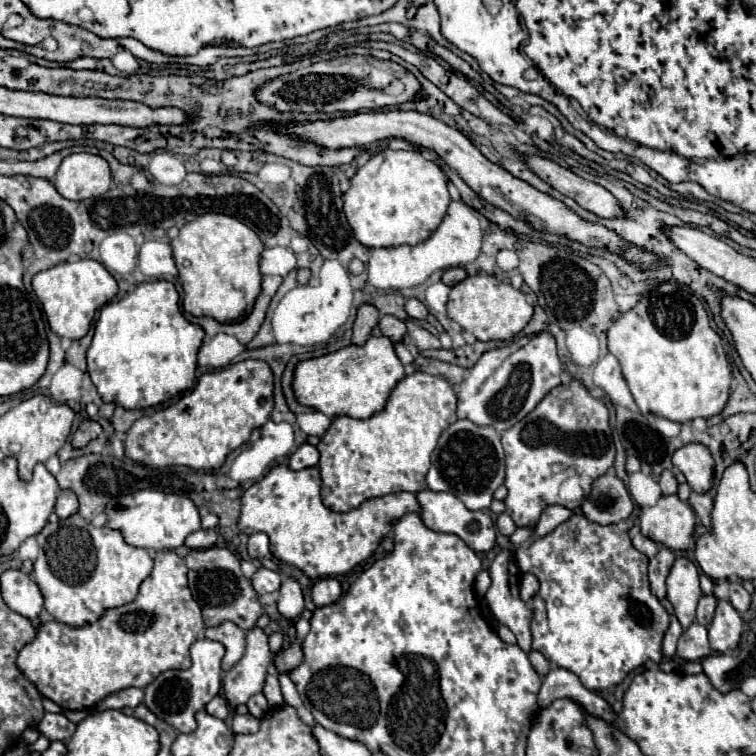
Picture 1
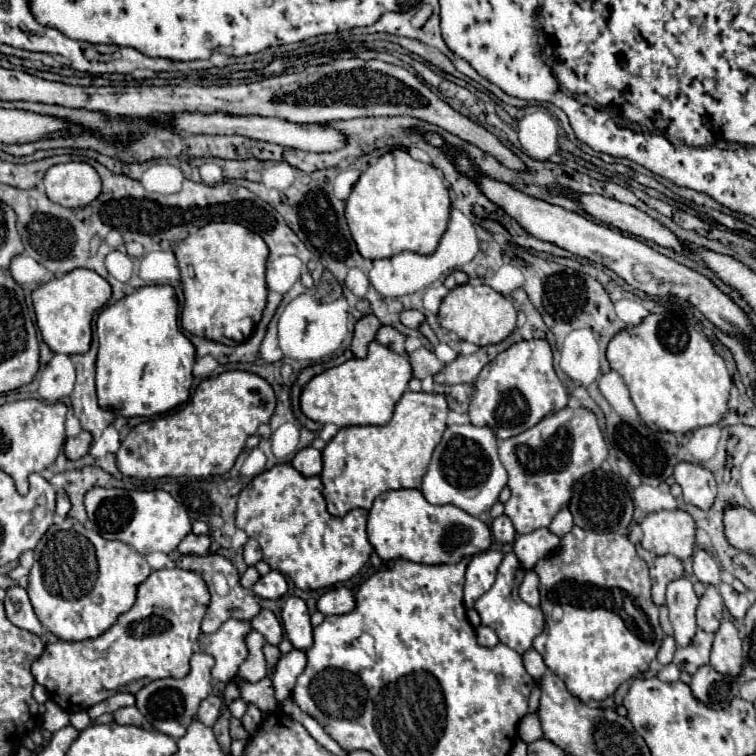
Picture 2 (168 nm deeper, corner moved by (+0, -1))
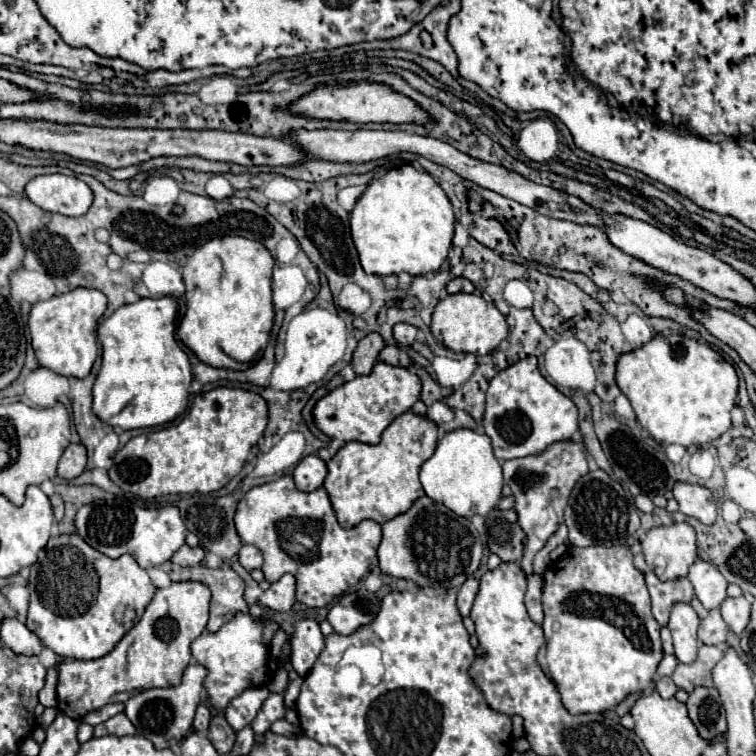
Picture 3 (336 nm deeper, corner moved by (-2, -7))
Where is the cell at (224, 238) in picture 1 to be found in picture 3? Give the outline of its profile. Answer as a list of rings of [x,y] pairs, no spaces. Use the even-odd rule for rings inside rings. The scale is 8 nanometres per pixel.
[[[219,237],[199,247],[183,267],[187,313],[177,327],[178,339],[201,363],[217,369],[247,371],[267,347],[273,327],[271,273],[273,257],[259,243],[245,237]]]

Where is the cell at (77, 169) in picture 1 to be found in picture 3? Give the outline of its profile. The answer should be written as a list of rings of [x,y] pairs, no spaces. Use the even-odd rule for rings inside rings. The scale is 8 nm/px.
[[[55,173],[31,179],[25,185],[25,197],[43,211],[79,217],[91,207],[93,193],[81,179]]]

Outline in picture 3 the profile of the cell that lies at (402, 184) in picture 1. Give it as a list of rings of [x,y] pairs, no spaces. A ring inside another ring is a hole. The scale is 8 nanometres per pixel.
[[[403,165],[373,181],[351,211],[351,239],[365,273],[379,277],[435,273],[447,259],[455,215],[451,201],[427,171]]]

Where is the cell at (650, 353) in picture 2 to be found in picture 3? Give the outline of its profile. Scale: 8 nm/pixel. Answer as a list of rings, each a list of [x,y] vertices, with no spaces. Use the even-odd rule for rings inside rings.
[[[659,333],[643,347],[623,355],[619,359],[617,385],[623,395],[631,401],[637,415],[637,423],[651,433],[659,445],[679,443],[683,447],[707,445],[719,439],[731,427],[731,409],[735,407],[738,395],[738,377],[733,369],[717,351],[711,347],[691,347],[693,339],[679,333]]]

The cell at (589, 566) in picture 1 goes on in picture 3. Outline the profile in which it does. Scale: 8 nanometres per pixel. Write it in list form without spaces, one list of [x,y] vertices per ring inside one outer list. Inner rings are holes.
[[[627,545],[615,547],[569,547],[569,551],[553,561],[543,573],[543,609],[545,609],[545,649],[539,665],[545,675],[555,681],[563,707],[571,715],[603,713],[617,707],[627,695],[645,691],[663,657],[659,623],[655,623],[649,605],[649,591],[643,573],[633,567],[633,553]],[[559,623],[559,631],[553,625]]]

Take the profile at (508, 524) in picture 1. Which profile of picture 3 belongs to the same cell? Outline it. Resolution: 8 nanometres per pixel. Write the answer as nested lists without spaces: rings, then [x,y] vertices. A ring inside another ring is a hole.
[[[493,509],[487,513],[487,549],[495,555],[501,557],[503,563],[517,563],[523,557],[523,541],[525,541],[525,533],[517,523],[517,513],[515,509],[509,511],[501,511],[501,509]]]

